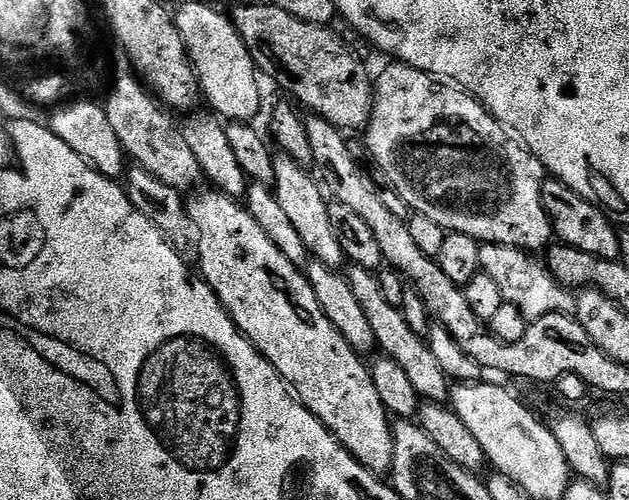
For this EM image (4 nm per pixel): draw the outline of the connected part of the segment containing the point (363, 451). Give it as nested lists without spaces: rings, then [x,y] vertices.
[[[219,191],[209,192],[188,201],[196,230],[196,254],[202,260],[202,280],[218,296],[218,301],[234,320],[235,327],[250,340],[262,358],[272,363],[298,400],[308,411],[312,411],[312,415],[316,415],[316,419],[320,419],[320,423],[324,423],[327,431],[365,469],[379,475],[389,474],[394,467],[392,417],[380,401],[380,395],[376,395],[376,383],[372,383],[367,362],[362,362],[365,360],[354,352],[344,335],[332,327],[328,315],[324,315],[324,311],[320,311],[320,303],[316,303],[316,291],[312,291],[305,272],[284,259],[280,247],[276,247],[276,243],[260,231],[260,223],[252,219],[249,208]]]

